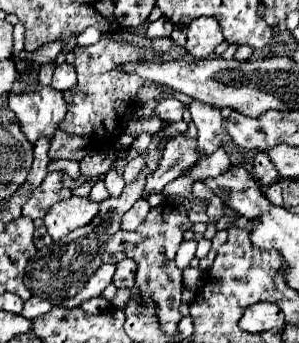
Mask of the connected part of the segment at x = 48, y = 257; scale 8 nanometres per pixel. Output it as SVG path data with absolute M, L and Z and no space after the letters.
M177 121L177 123L163 123L161 131L157 131L157 135L153 135L149 147L145 149L145 169L139 173L139 177L125 185L123 193L115 199L107 199L101 203L101 211L97 213L97 219L93 219L93 223L73 231L69 237L51 243L45 249L39 249L27 263L25 269L25 285L31 291L31 295L49 299L53 305L59 305L63 299L73 297L89 279L89 275L93 275L93 271L97 271L97 267L101 265L101 247L105 245L105 239L109 239L109 235L117 233L117 229L121 229L121 217L129 211L129 207L133 207L133 203L141 197L147 175L153 173L159 167L161 161L161 151L167 143L167 139L171 139L177 133L185 133L187 131L187 123L185 121Z

